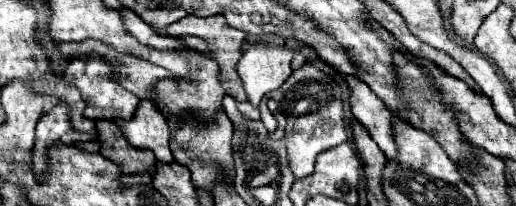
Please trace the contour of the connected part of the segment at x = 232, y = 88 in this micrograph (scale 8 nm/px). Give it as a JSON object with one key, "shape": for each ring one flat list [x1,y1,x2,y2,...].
{"shape":[[186,16,182,18,180,22,174,22,166,28,168,34,172,36,184,36,184,34,194,34,198,38,204,38,210,46,210,50,216,54,216,60,218,60,218,66,220,66,220,80,224,82,224,90,228,96,232,96,236,102,248,102,248,96,244,92,244,86,238,78,238,72,236,72,236,64,240,62,242,58,242,48,244,48,244,36,238,36,238,32,244,32,244,30,236,30,234,26,230,26,228,22,224,22,222,16,210,16,210,18,198,18,198,16]]}

